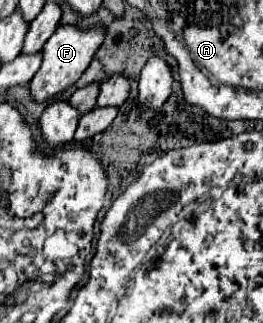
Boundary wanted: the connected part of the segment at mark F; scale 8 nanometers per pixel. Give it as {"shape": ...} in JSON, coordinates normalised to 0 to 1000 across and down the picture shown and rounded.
{"shape":[[[274,77],[221,84],[205,96],[205,108],[175,127],[175,139],[160,152],[160,207],[144,214],[144,226],[114,251],[122,313],[129,319],[175,319],[205,294],[274,269],[304,245],[304,232],[319,226],[335,195],[350,189],[350,176],[373,158],[388,121],[395,121],[395,84],[357,84],[342,96],[312,96],[312,90],[274,84]]]}

